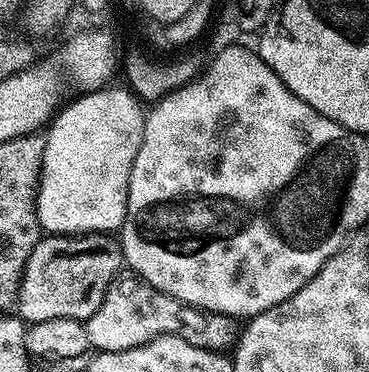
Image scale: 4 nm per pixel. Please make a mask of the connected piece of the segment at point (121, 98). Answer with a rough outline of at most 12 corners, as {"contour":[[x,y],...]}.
{"contour":[[86,91],[48,125],[36,197],[46,233],[125,221],[147,112]]}

